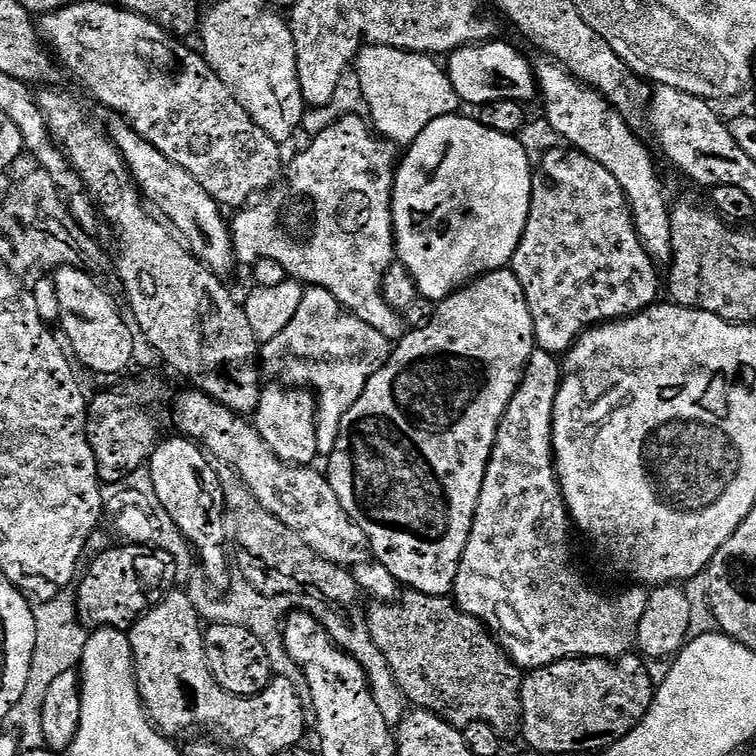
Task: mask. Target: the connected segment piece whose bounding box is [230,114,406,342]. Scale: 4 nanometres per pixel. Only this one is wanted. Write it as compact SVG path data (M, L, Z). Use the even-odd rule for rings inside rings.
M353 114L350 116L341 116L340 119L332 121L327 128L321 132L315 133L311 137L312 145L305 152L300 152L293 158L292 164L286 168L286 184L288 180L288 188L285 186L277 186L267 193L259 202L253 203L251 206L245 207L243 210L235 213L236 217L231 217L230 227L232 230L232 245L236 251L237 261L241 265L251 266L257 264L260 260L269 260L270 262L278 262L282 266L282 270L286 270L289 277L293 280L299 280L305 286L313 288L325 288L330 290L330 294L334 294L334 298L338 298L338 302L349 312L354 313L358 318L362 318L362 322L366 322L366 326L374 326L374 330L378 330L378 334L382 334L390 342L399 342L404 337L406 325L404 325L405 317L388 305L386 298L382 294L382 280L390 266L397 259L396 254L396 231L392 225L392 183L396 181L394 171L394 160L392 164L393 149L373 129L370 127L369 121L363 115Z

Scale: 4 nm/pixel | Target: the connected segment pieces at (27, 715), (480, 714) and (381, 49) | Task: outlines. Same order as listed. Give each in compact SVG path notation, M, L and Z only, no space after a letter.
M64 588L54 598L41 600L32 609L34 626L36 627L36 649L30 662L30 678L26 678L26 690L22 698L12 708L11 723L16 723L21 737L40 736L42 730L42 710L46 702L46 694L50 686L61 674L71 668L79 669L80 659L86 650L86 642L90 635L89 629L78 618L76 605L76 588Z
M411 590L405 591L395 602L380 602L375 607L368 616L371 643L382 650L409 705L433 712L461 730L470 722L486 722L494 726L501 738L521 731L524 714L520 695L525 673L508 657L499 639L485 628L482 621L466 614L448 596L431 596Z
M365 46L360 49L354 61L354 70L358 74L358 82L362 82L371 127L385 141L401 146L413 144L430 122L461 111L462 101L447 71L432 60L435 59L431 55L390 46Z

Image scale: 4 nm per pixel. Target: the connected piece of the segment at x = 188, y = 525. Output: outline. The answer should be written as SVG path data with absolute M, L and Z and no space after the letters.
M179 434L161 439L148 459L147 468L161 509L173 519L175 526L191 544L195 559L205 578L224 593L231 586L229 545L224 521L224 491L218 482L213 461L194 440Z

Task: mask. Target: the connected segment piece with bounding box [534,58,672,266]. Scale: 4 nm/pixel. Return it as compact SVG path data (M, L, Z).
M540 58L535 64L539 99L544 99L543 119L554 126L561 141L569 148L576 148L582 154L594 158L622 186L628 209L632 211L632 221L644 248L657 265L664 266L672 258L672 210L670 199L664 193L660 172L652 152L636 137L637 129L624 119L617 108L605 100L601 92L595 92L587 84L570 75L560 64L551 58Z

